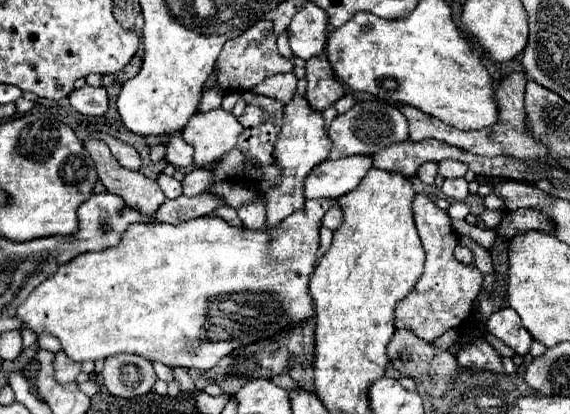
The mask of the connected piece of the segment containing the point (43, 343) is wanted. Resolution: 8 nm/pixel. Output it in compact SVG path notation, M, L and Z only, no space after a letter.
M48 332L38 334L38 344L40 344L40 348L44 348L44 350L52 350L52 352L58 352L58 350L60 350L60 340L58 340L56 336L48 334Z

